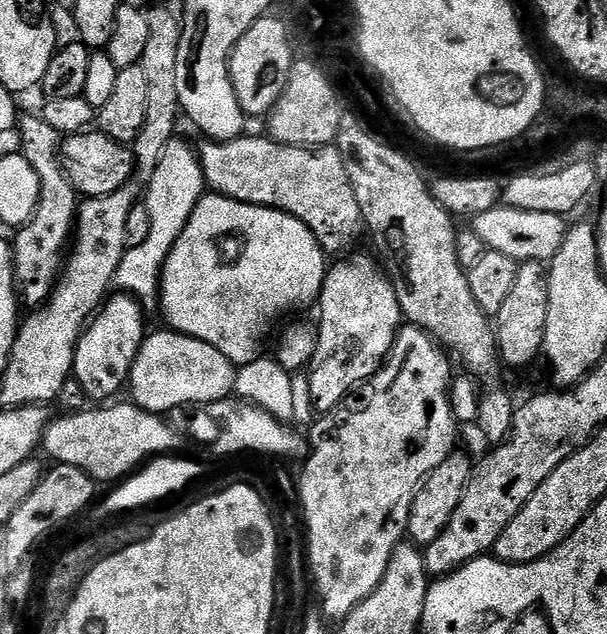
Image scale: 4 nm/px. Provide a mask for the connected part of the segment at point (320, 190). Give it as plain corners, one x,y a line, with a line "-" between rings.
242,134
233,140
206,139
205,145
196,149
206,185
216,195
226,196
244,204
257,204
260,208
277,208
288,216
294,216
299,222
303,222
303,226
307,226
307,230
311,230
325,253
348,253
348,248
356,242
357,235
363,232
363,221
359,202
355,202
355,190
351,190
351,178
347,178
347,166
343,166
343,158
337,147
300,148
280,144
264,135
249,135

